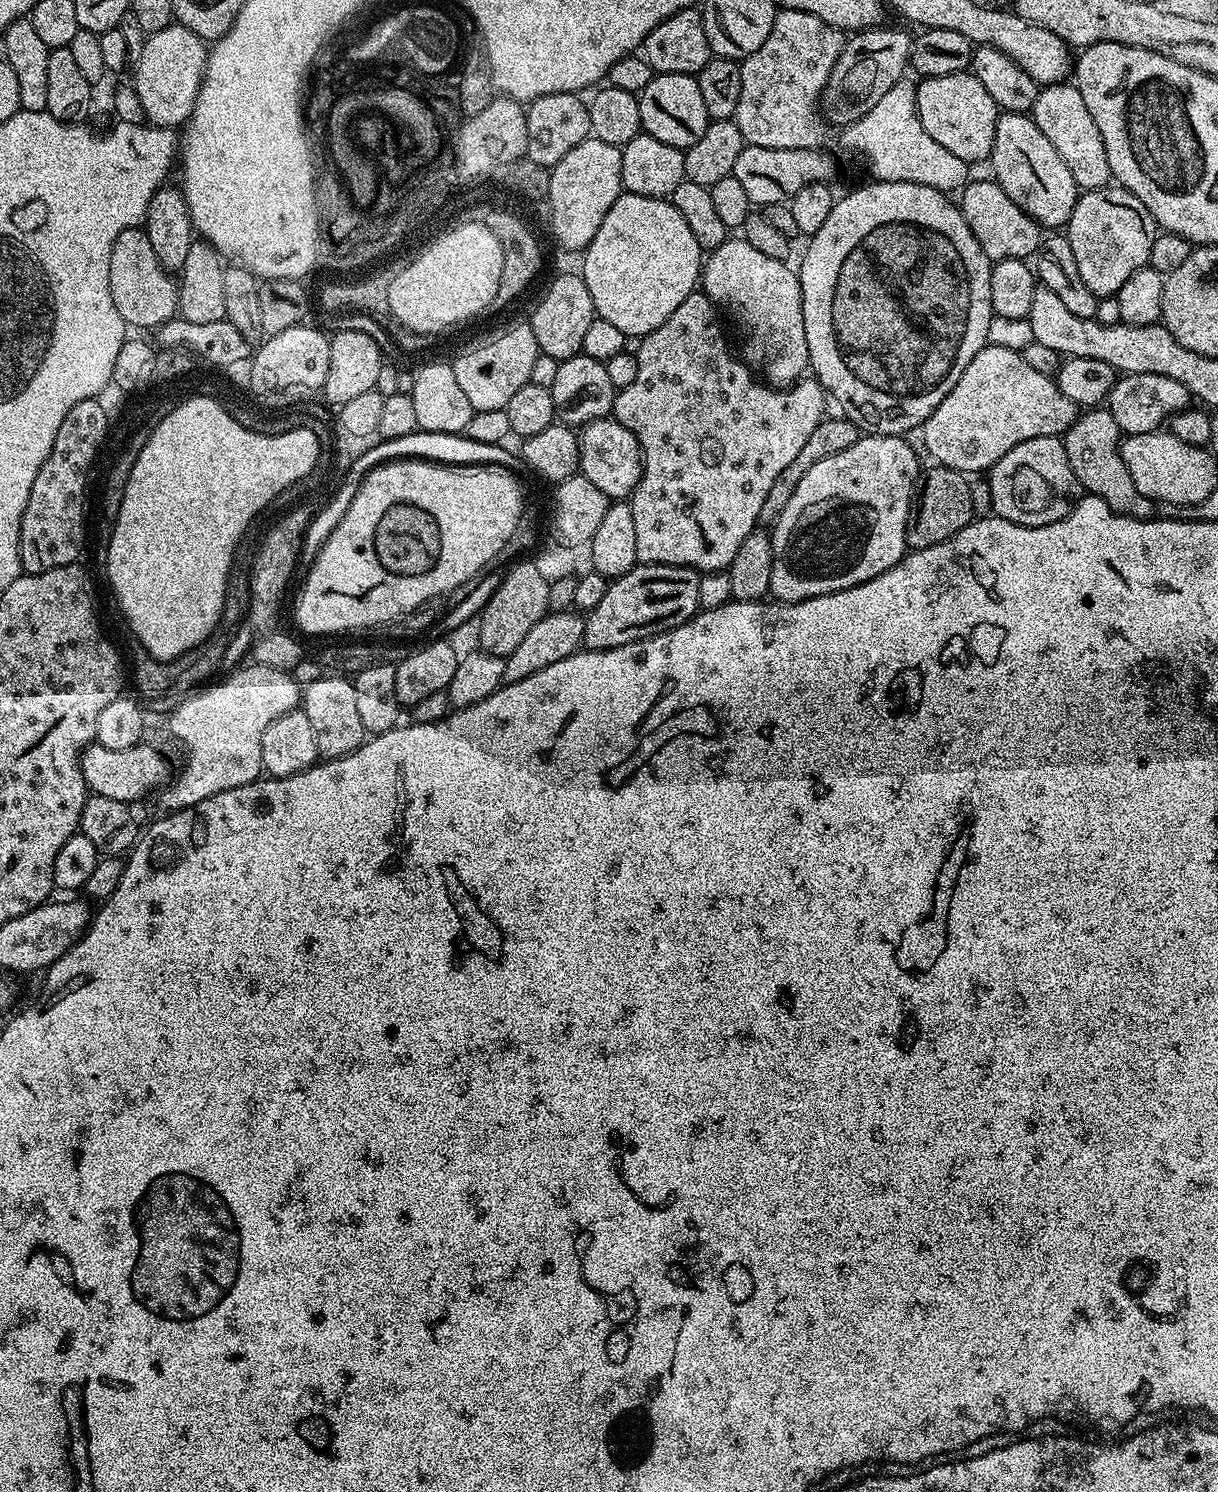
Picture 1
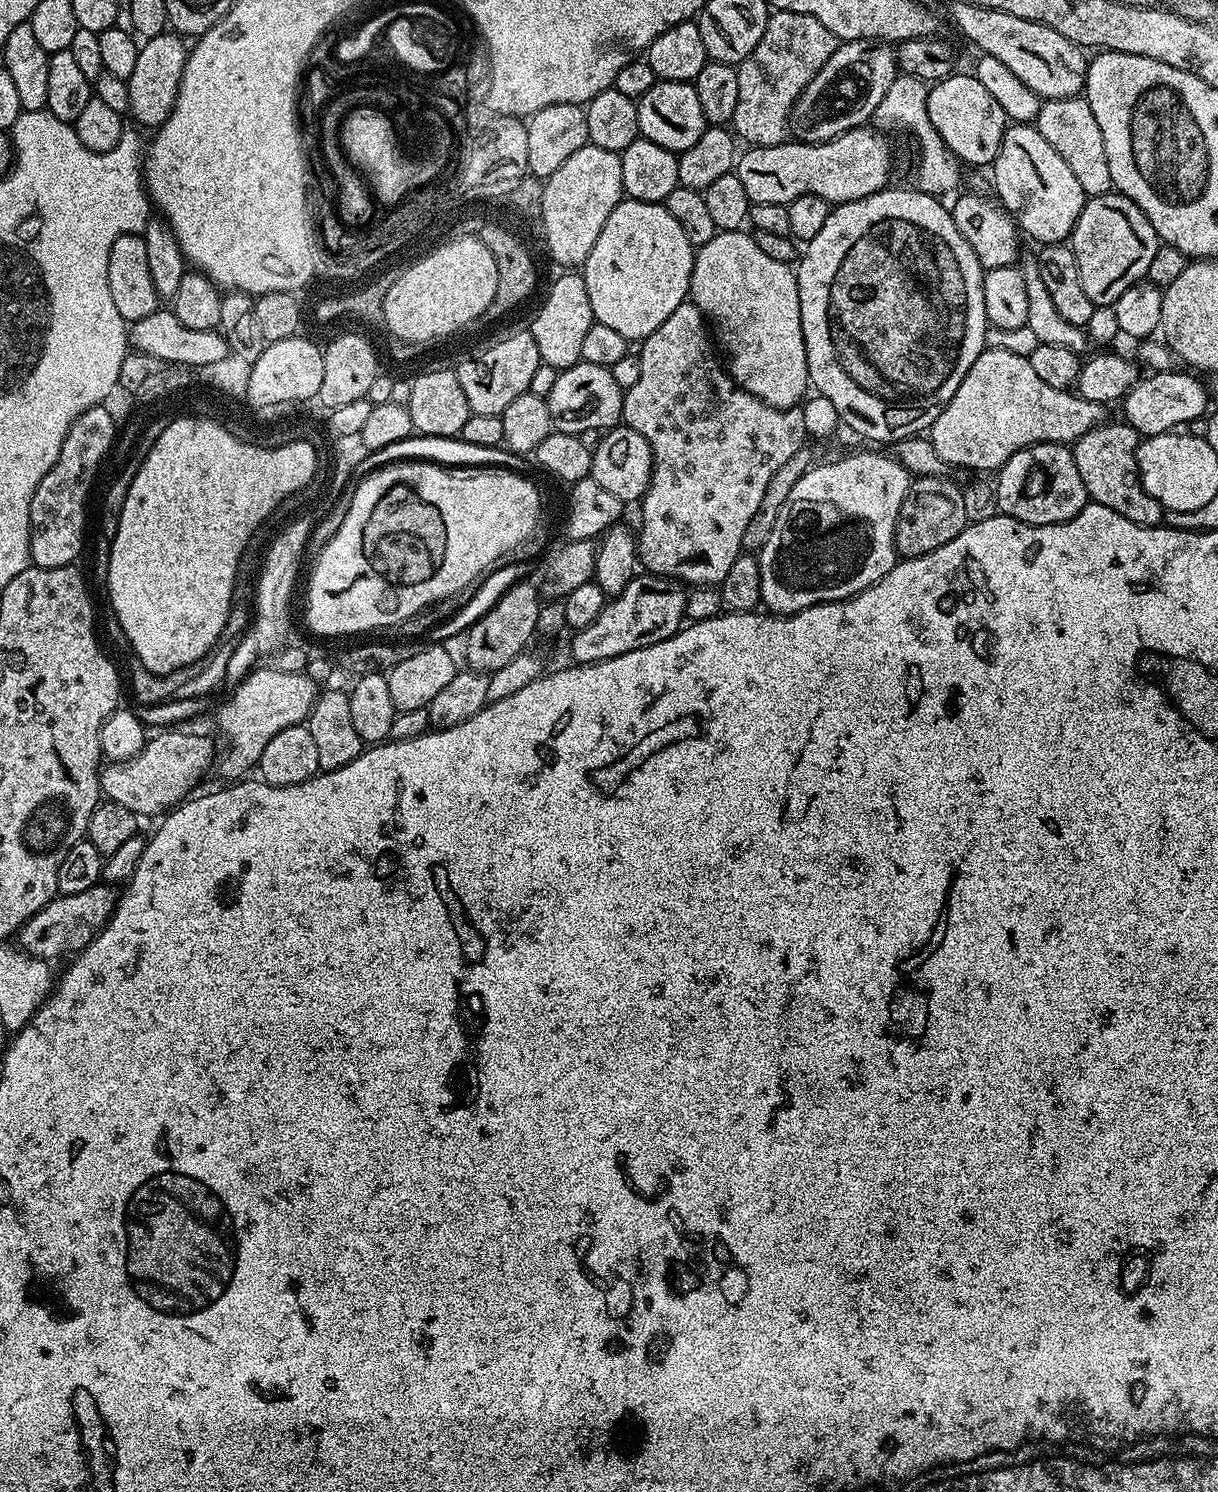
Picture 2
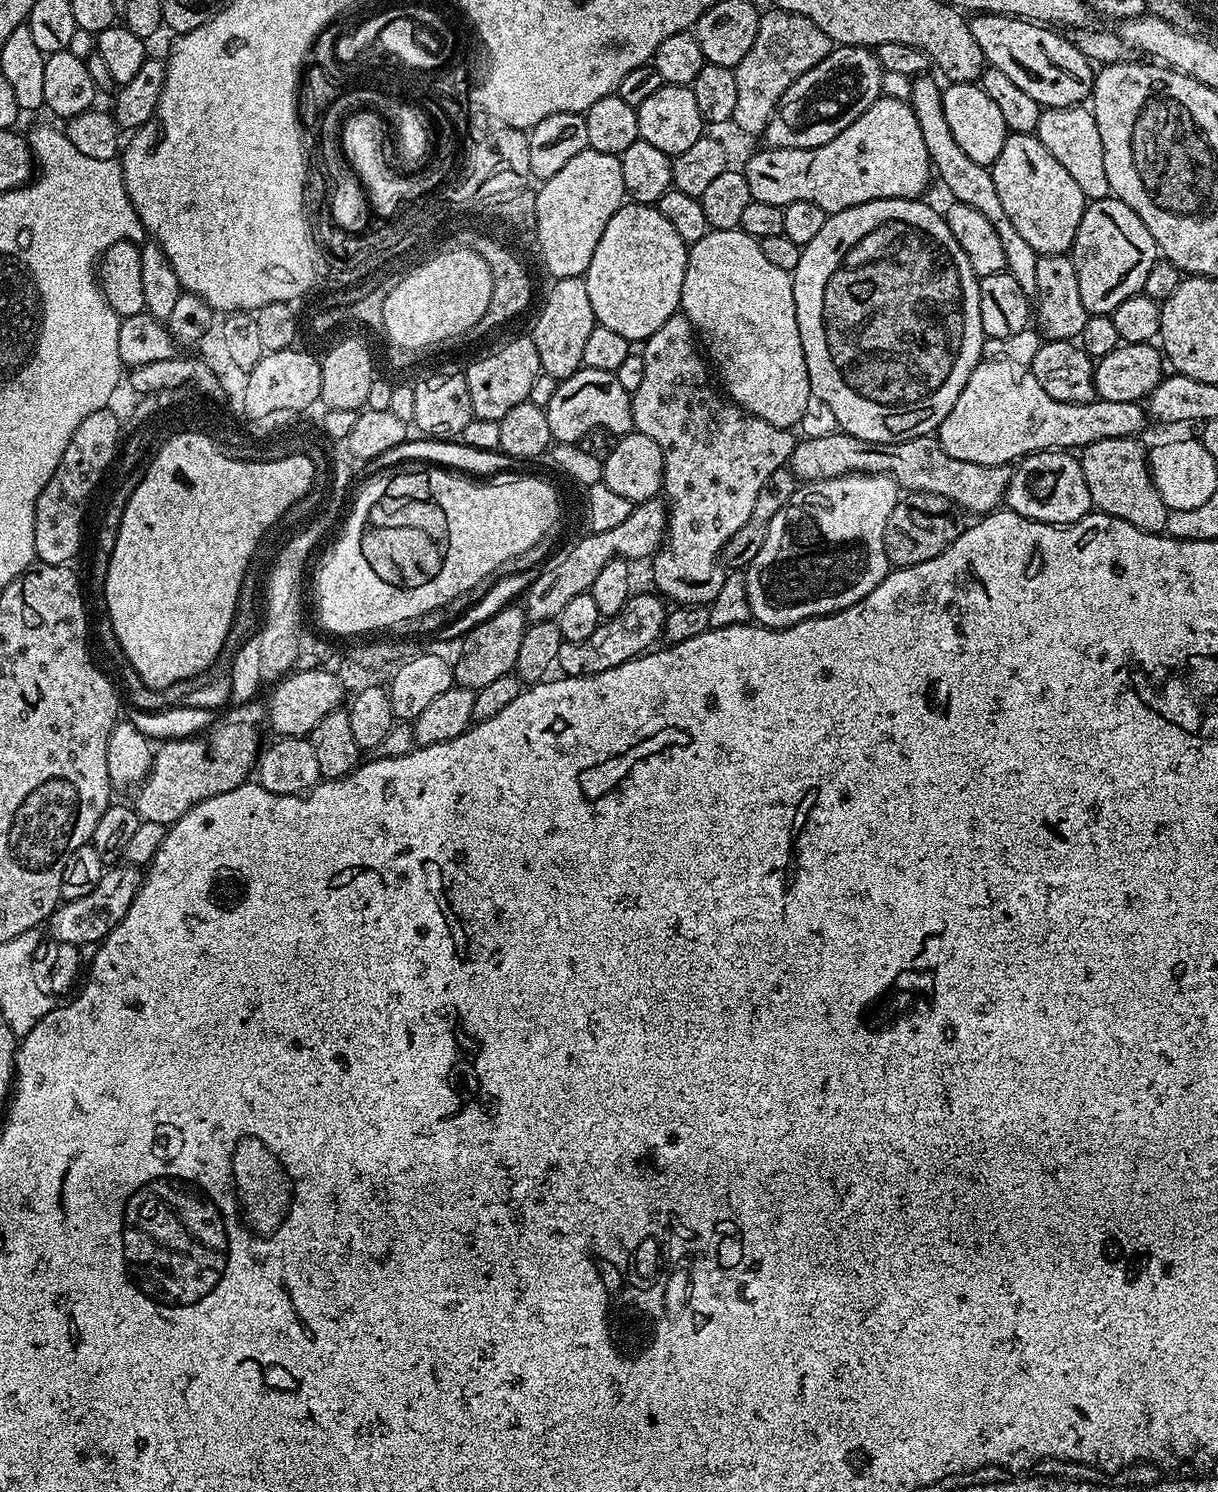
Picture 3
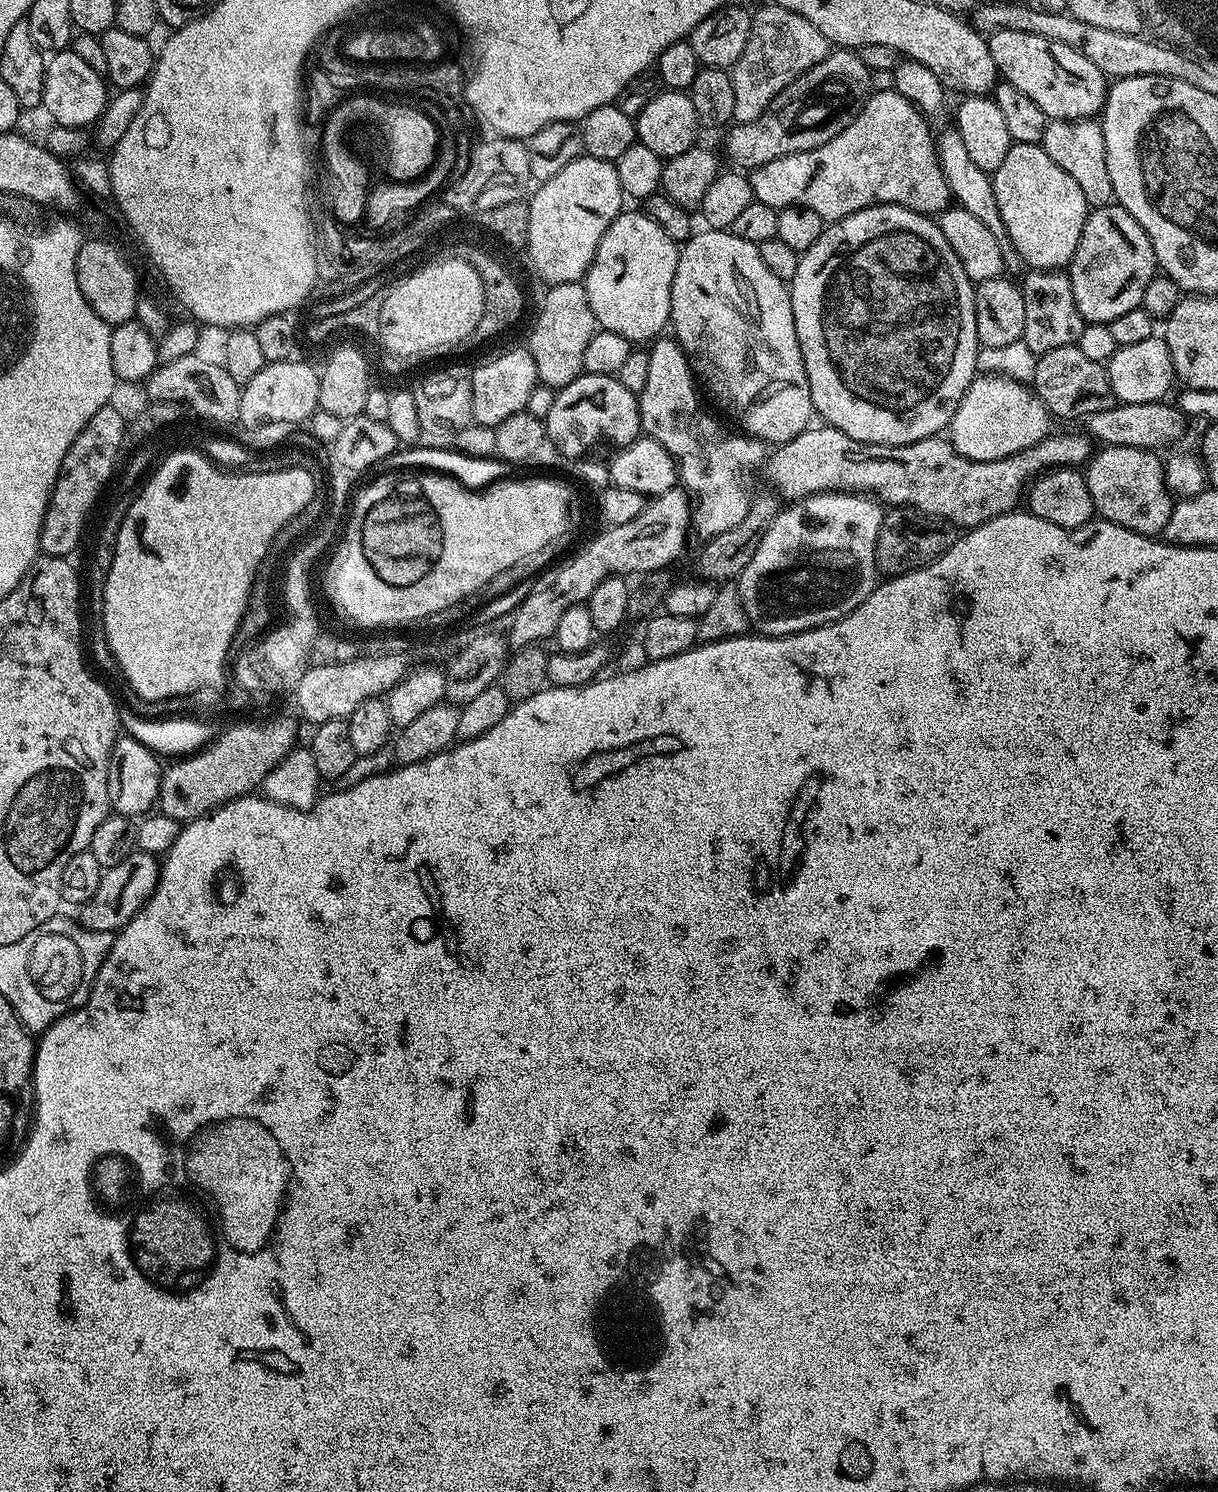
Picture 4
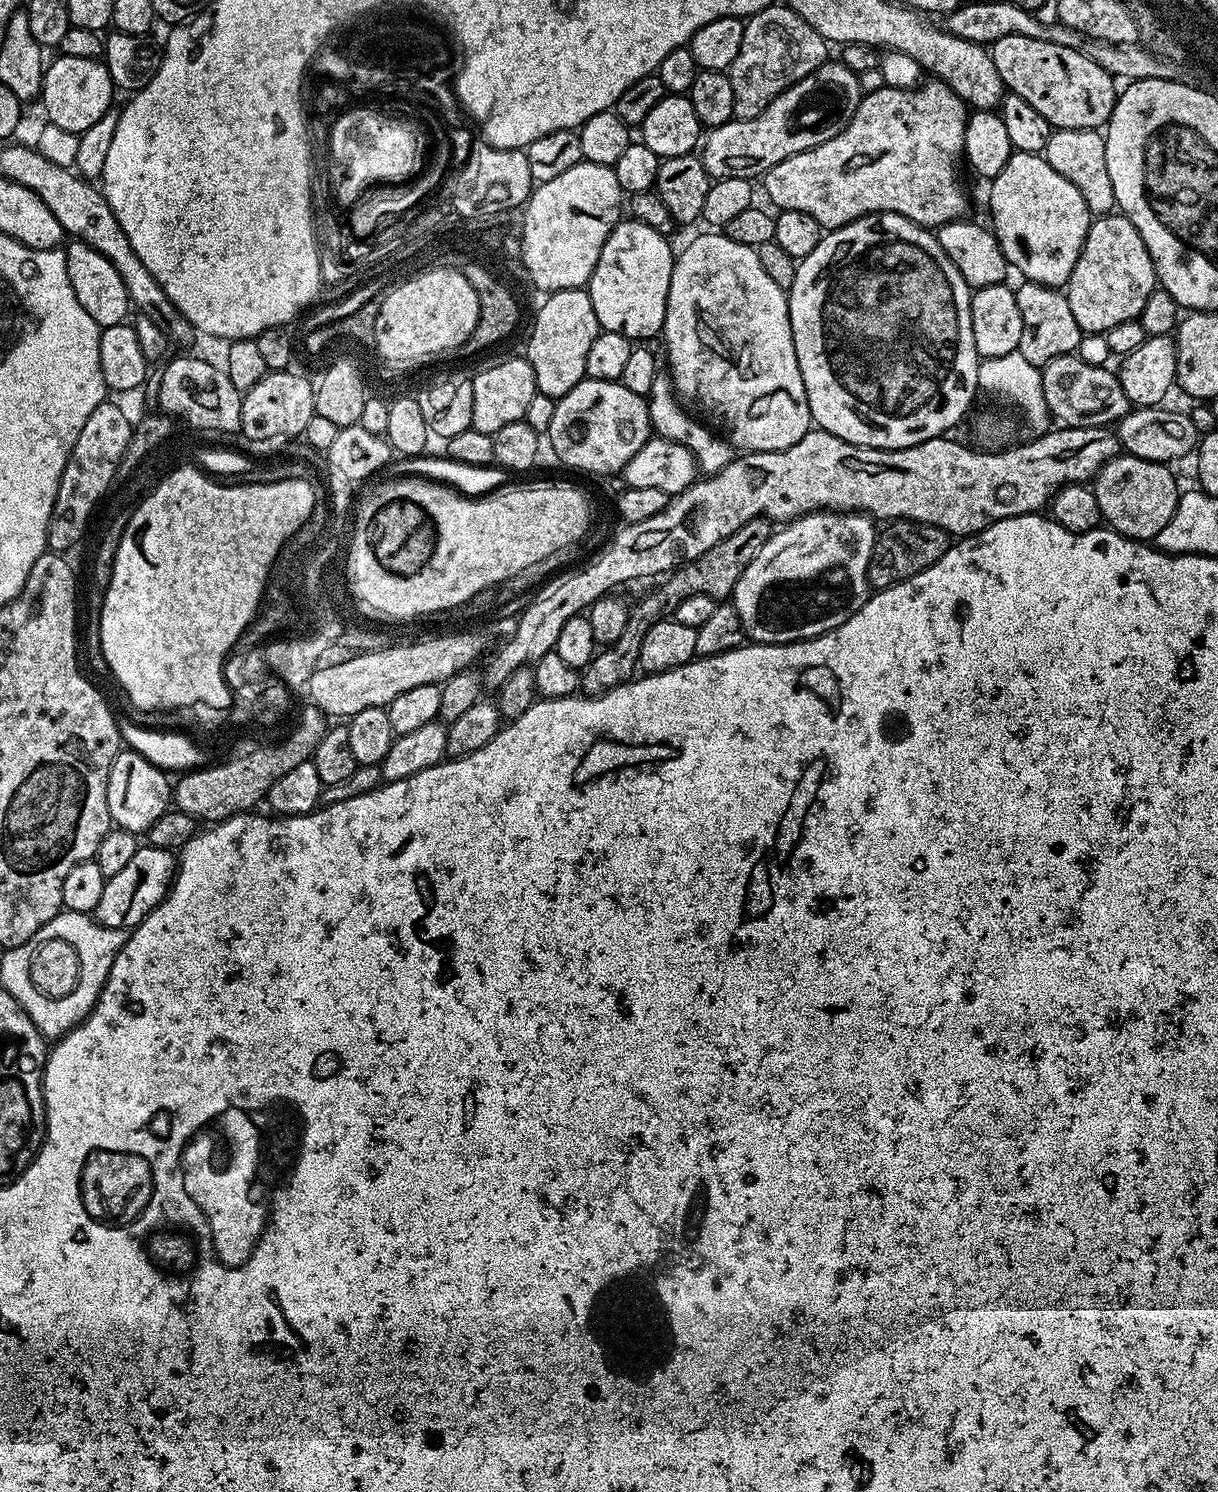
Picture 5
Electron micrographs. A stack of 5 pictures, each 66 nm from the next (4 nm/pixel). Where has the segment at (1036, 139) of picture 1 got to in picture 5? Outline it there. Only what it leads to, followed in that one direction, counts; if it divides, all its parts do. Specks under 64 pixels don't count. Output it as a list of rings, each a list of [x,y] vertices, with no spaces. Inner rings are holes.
[[[1013,151],[1012,156],[1002,166],[997,176],[991,177],[992,189],[988,192],[988,208],[992,211],[990,227],[1002,254],[1009,265],[1021,272],[1025,281],[1033,284],[1044,284],[1047,288],[1063,289],[1074,270],[1074,262],[1078,262],[1078,254],[1082,254],[1082,246],[1086,242],[1086,234],[1094,219],[1092,211],[1086,206],[1082,194],[1050,162],[1046,162],[1038,152]]]

